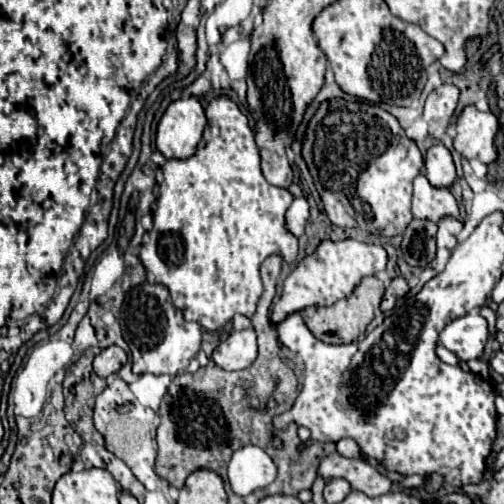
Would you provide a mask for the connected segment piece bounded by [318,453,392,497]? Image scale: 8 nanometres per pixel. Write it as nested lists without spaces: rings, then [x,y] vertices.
[[[332,453],[320,461],[318,475],[325,480],[333,478],[346,479],[353,490],[362,491],[370,497],[386,495],[392,489],[392,481],[382,475],[376,467],[360,461],[360,459],[348,459],[338,453]]]

